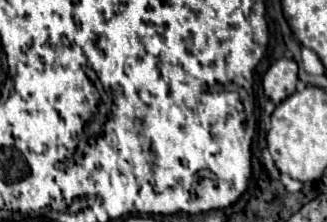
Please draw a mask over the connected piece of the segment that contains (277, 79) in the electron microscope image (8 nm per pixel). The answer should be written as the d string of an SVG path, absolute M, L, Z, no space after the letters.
M291 58L277 60L263 76L263 92L273 102L279 104L295 92L297 84L297 64Z

